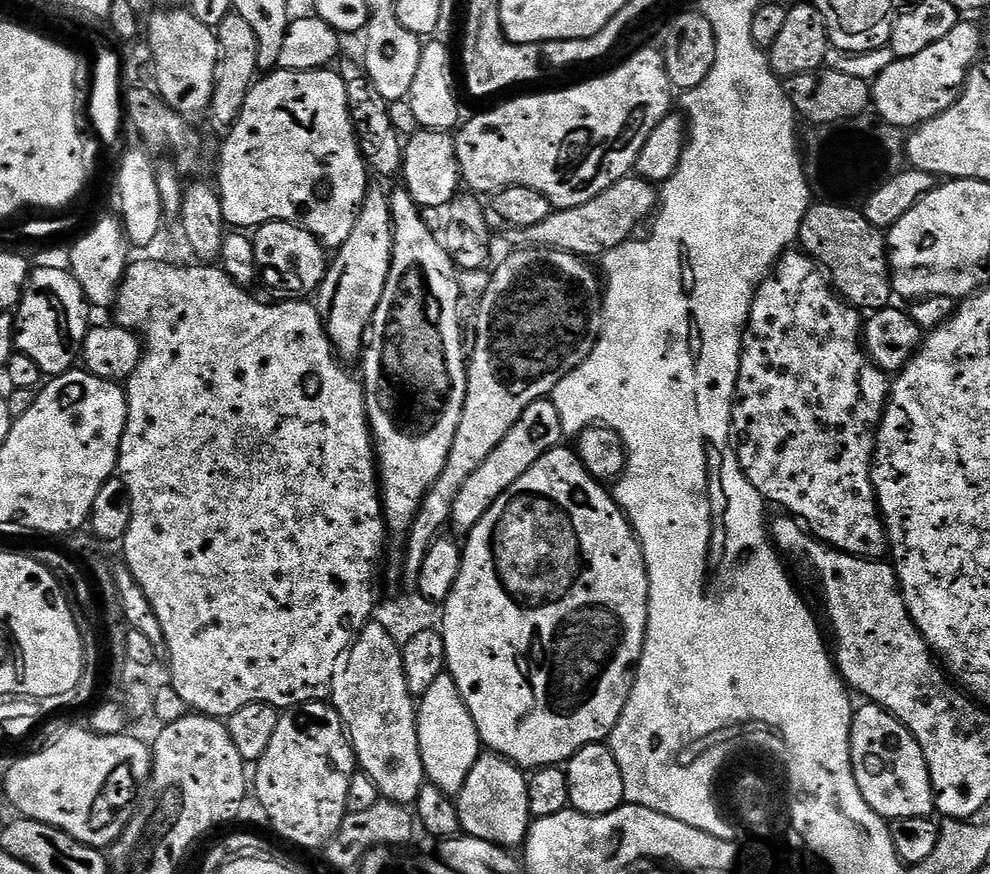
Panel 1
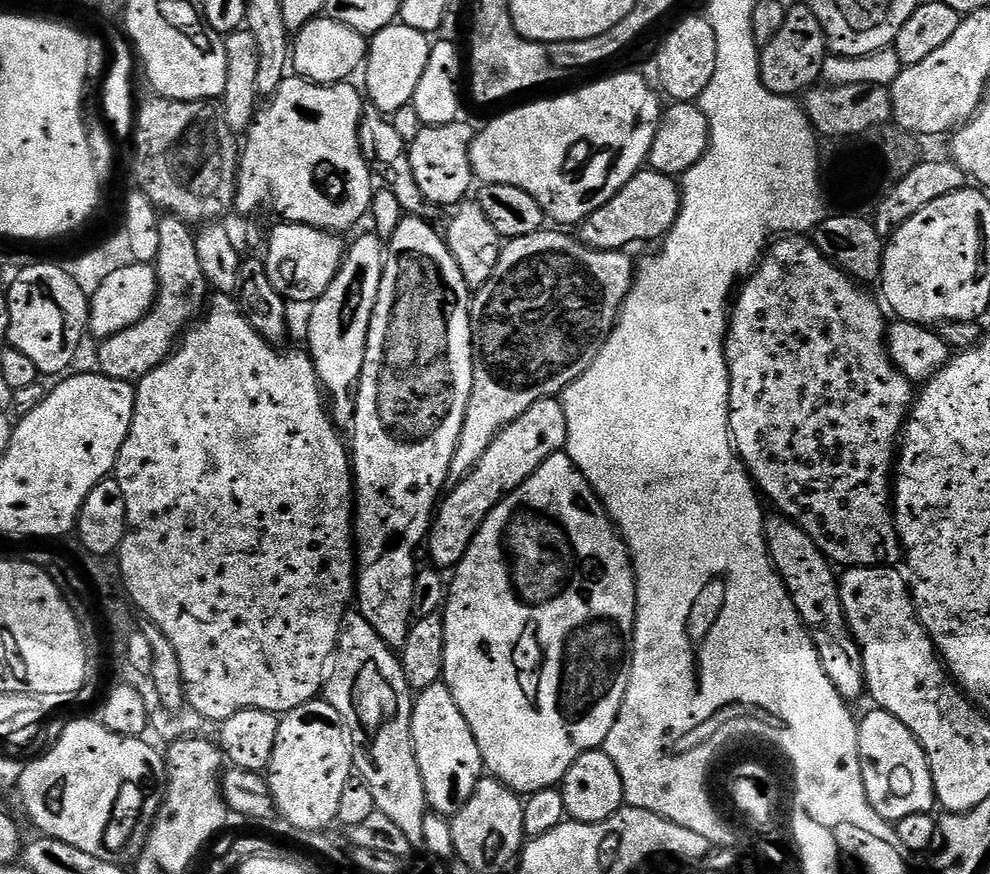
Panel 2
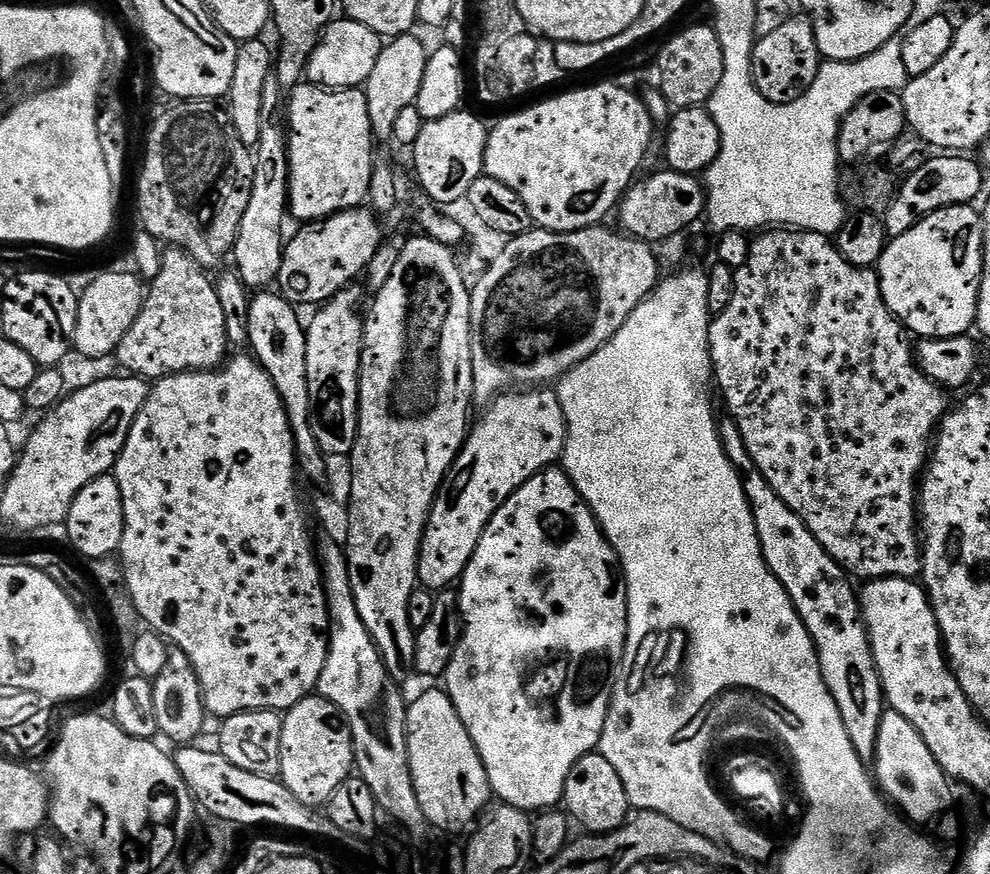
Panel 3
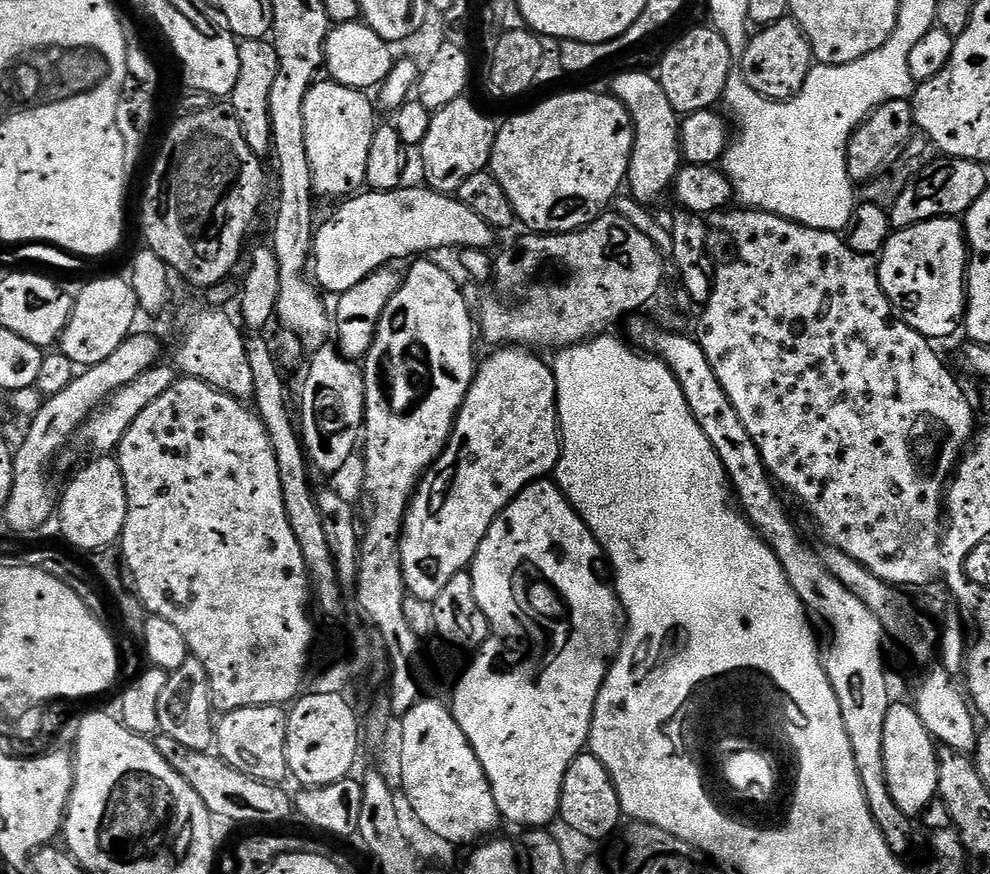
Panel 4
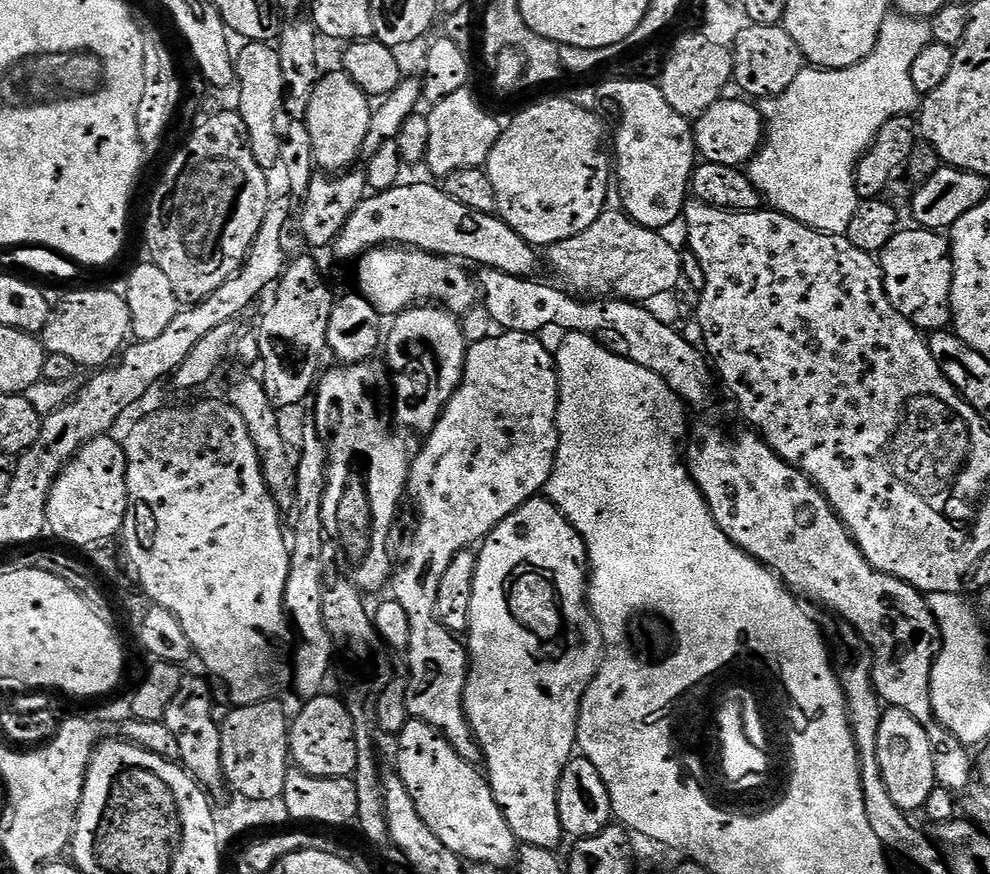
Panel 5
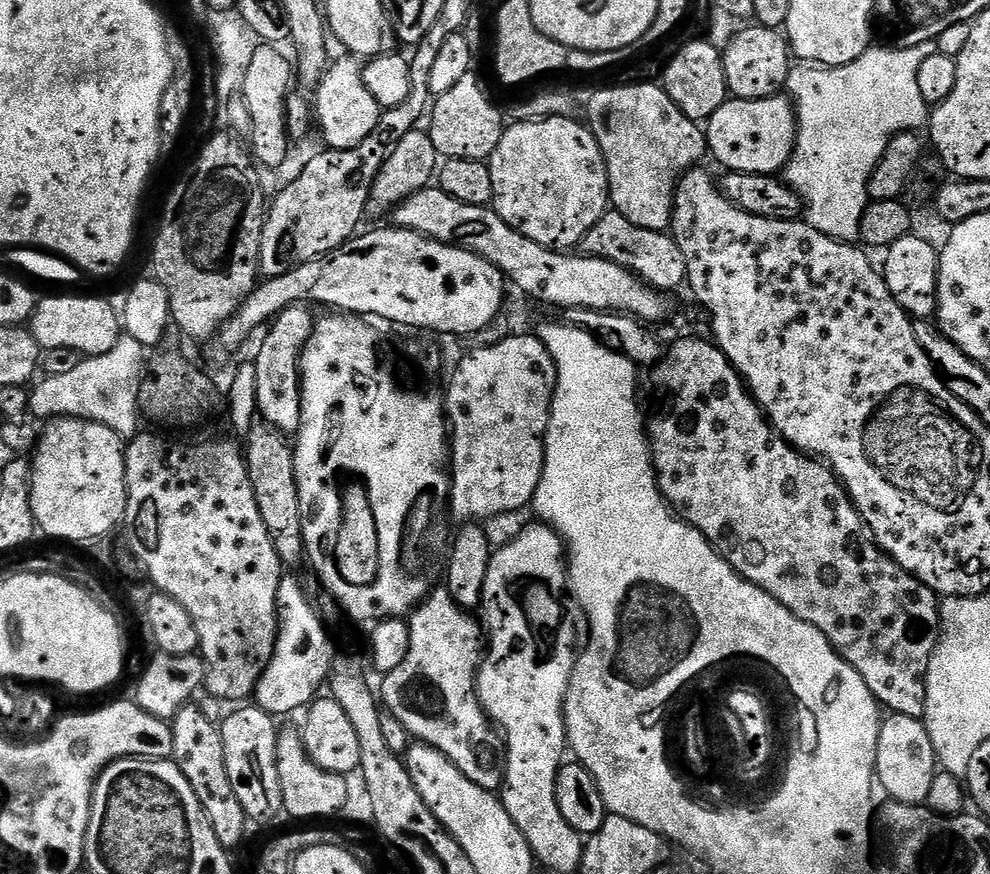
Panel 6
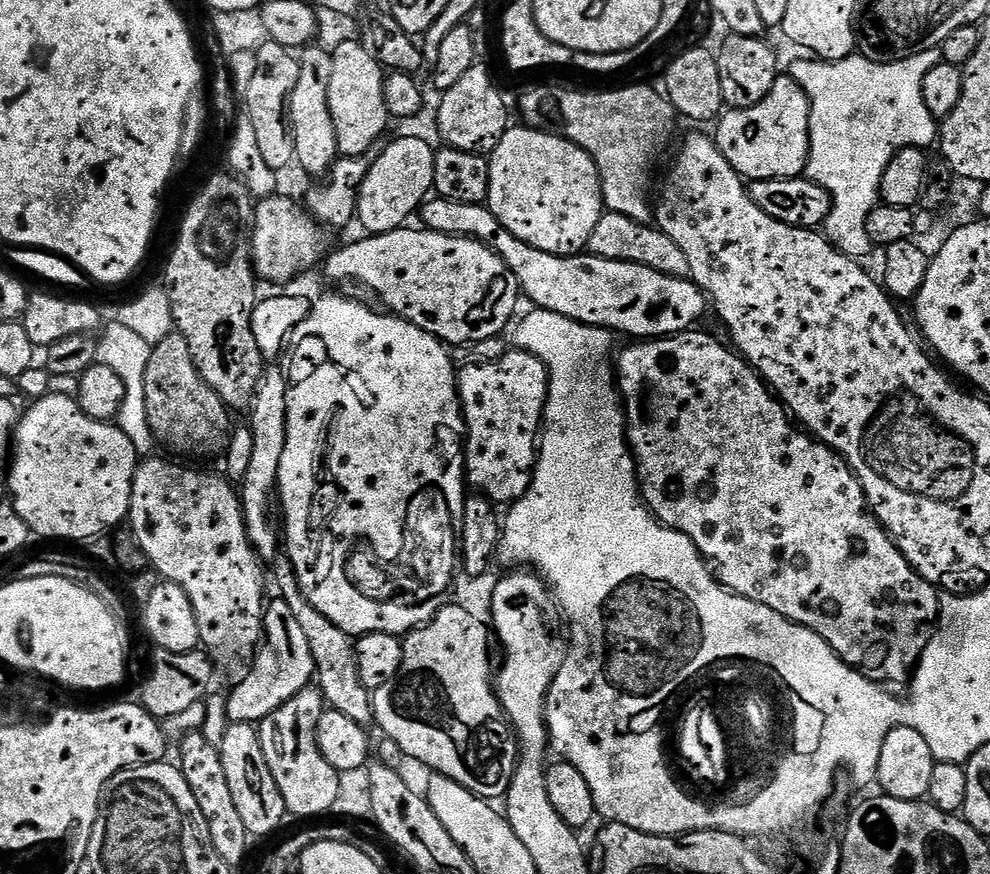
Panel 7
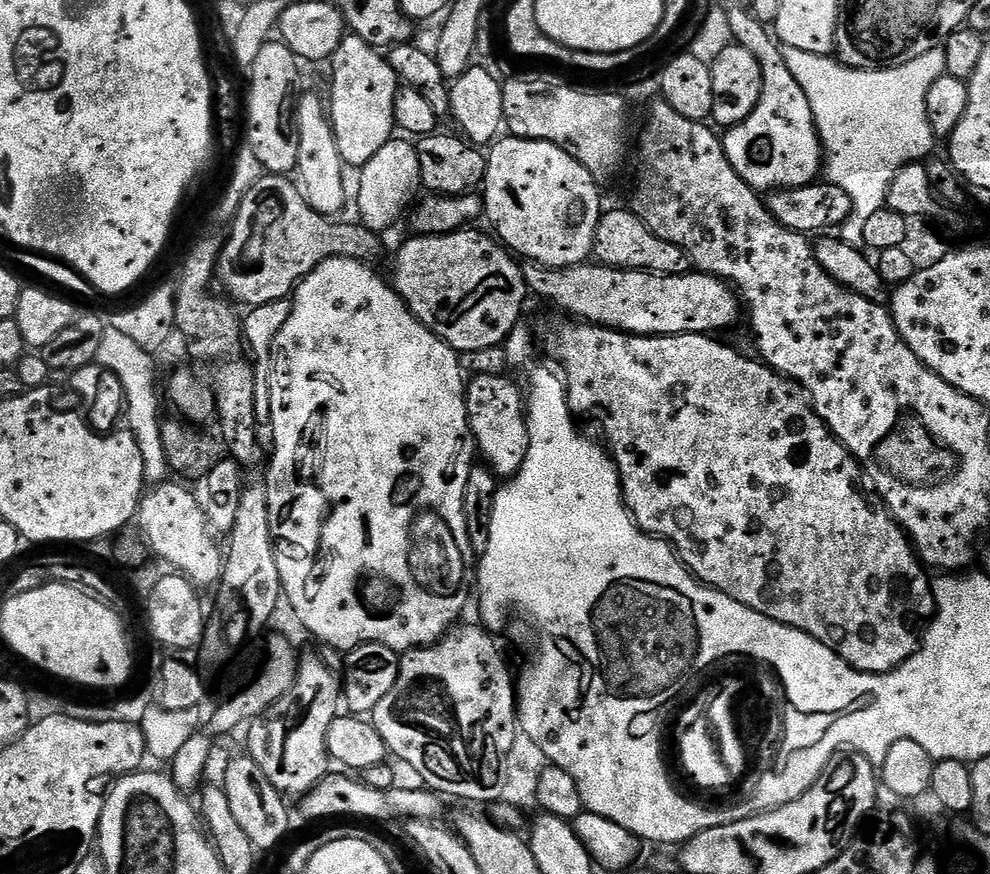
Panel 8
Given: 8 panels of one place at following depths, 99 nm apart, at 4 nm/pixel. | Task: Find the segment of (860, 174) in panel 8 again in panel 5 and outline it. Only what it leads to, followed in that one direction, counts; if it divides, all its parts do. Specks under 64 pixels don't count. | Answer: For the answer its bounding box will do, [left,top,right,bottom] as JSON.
[746,14,933,235]

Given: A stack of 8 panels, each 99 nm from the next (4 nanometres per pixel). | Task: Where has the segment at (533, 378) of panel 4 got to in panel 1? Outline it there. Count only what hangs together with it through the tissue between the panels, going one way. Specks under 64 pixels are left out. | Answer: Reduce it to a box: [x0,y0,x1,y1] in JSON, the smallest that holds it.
[451,398,566,534]

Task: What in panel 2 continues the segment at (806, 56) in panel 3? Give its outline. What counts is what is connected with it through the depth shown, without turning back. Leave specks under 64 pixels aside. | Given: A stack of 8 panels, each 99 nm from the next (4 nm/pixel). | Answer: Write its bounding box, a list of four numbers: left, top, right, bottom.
[760,3,830,98]

